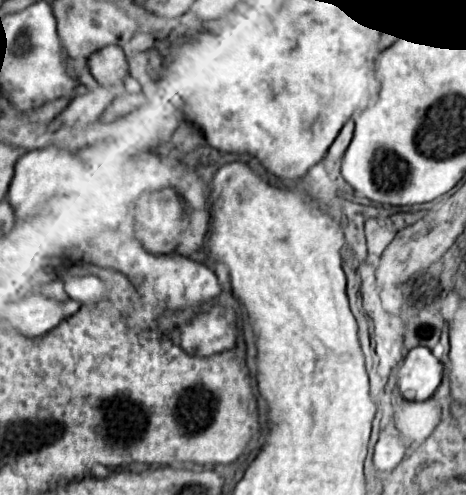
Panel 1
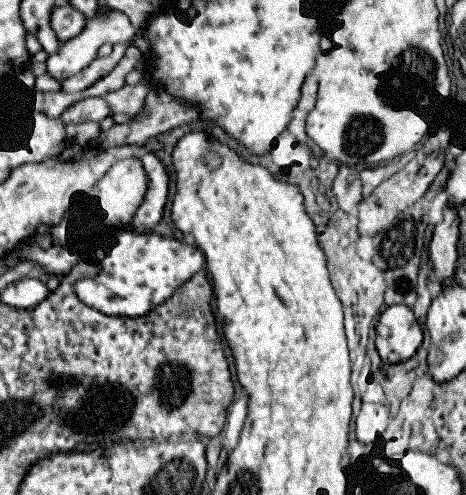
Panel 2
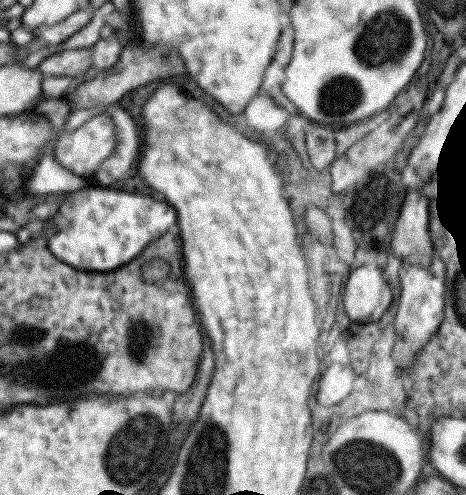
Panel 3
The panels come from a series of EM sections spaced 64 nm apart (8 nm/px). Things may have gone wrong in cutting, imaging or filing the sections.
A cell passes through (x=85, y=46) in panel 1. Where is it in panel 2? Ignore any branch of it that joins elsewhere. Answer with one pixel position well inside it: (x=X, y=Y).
(x=37, y=6)

